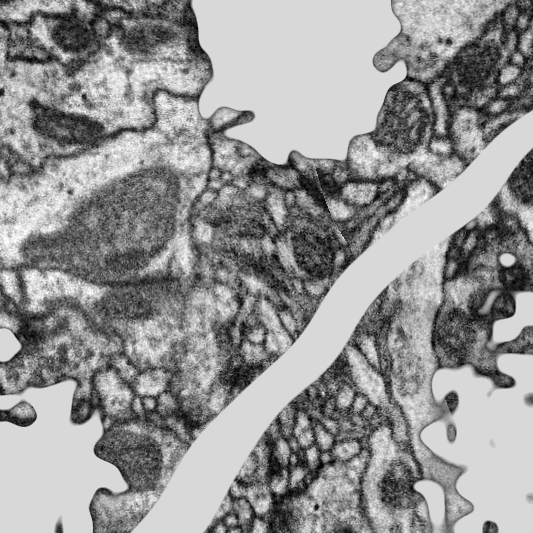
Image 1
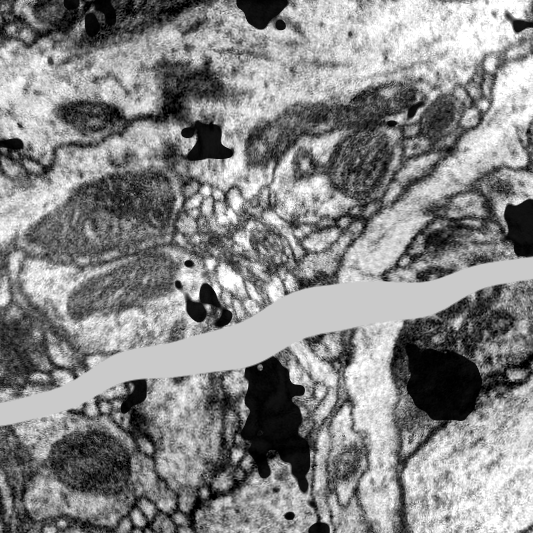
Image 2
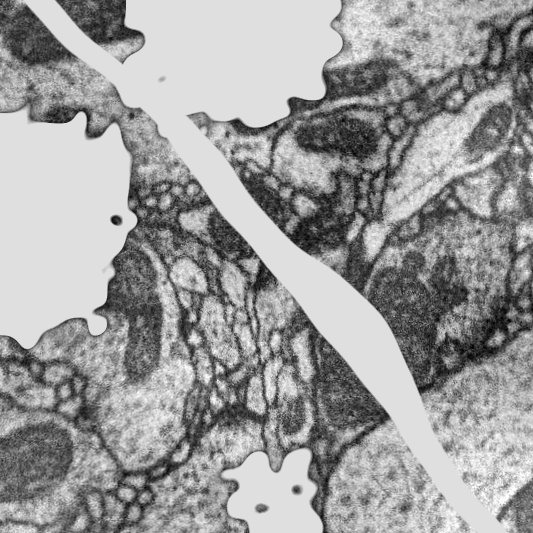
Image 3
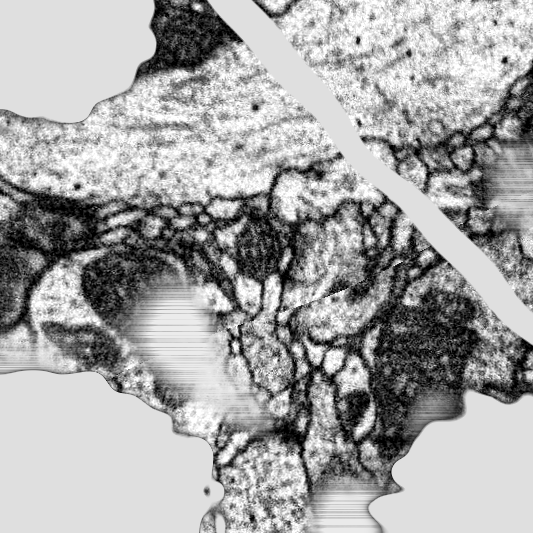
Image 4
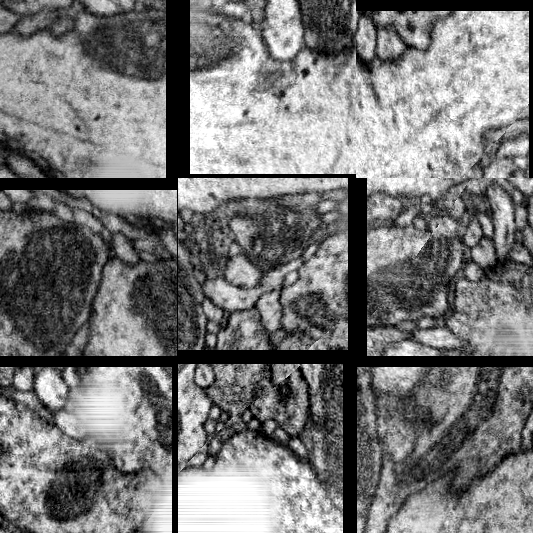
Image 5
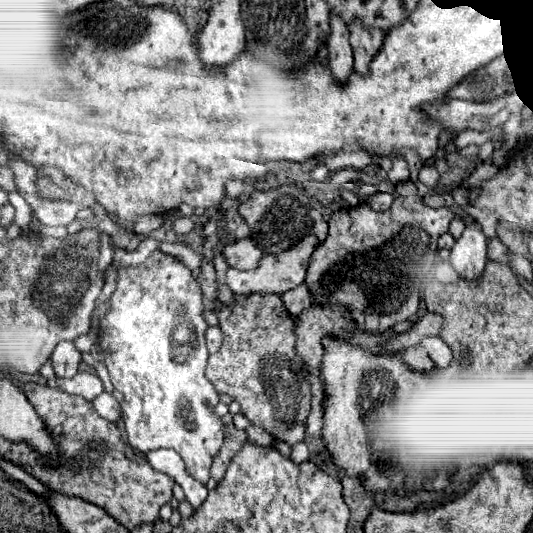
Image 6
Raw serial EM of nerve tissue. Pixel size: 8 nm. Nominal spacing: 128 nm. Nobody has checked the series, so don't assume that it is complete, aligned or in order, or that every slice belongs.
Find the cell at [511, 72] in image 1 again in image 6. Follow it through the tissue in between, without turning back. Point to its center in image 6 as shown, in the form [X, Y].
[468, 257]

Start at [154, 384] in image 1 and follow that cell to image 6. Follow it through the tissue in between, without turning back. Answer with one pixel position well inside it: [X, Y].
[66, 359]

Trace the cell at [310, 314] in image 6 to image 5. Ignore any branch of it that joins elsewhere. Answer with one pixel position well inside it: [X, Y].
[332, 345]

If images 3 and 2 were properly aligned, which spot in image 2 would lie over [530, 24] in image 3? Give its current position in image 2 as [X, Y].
[531, 57]

